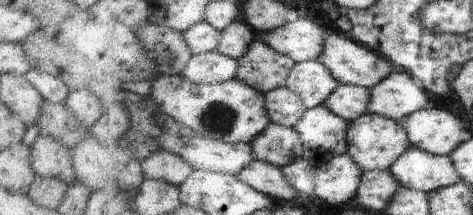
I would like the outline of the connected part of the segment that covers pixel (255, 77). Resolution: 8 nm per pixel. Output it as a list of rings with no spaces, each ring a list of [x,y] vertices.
[[[258,39],[240,63],[242,66],[238,78],[265,95],[287,87],[291,74],[298,65],[293,58],[280,54],[271,44]]]

